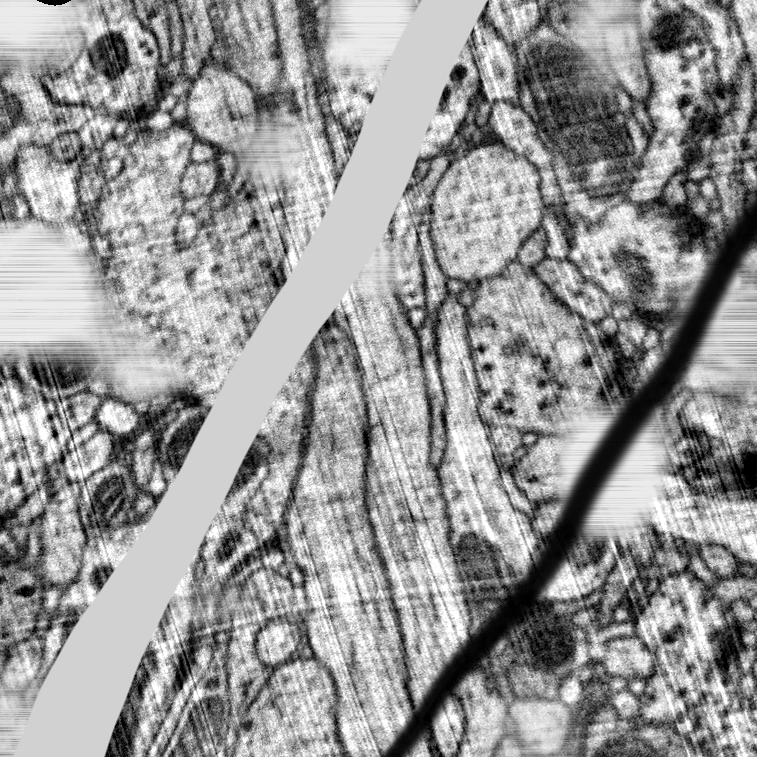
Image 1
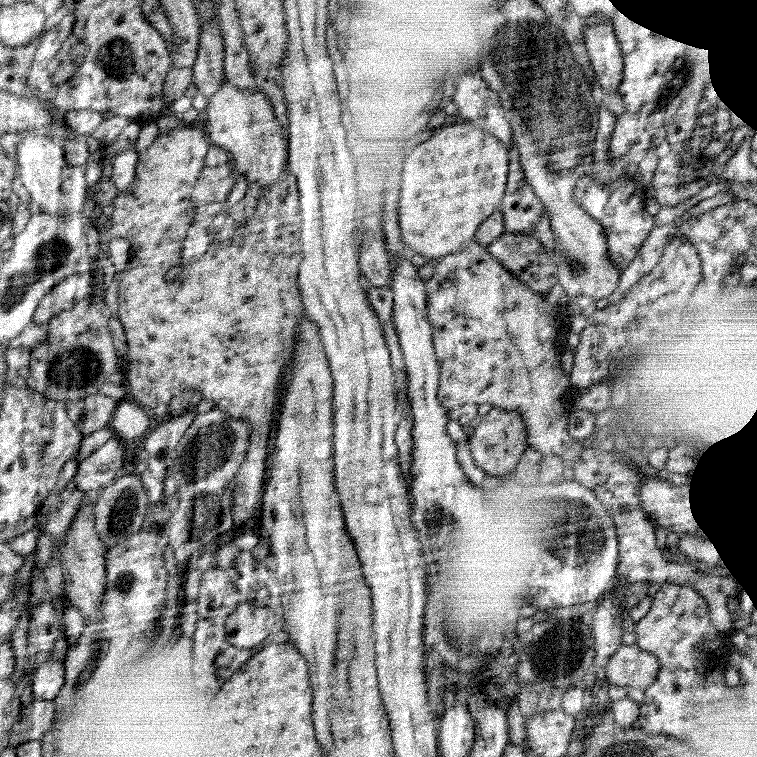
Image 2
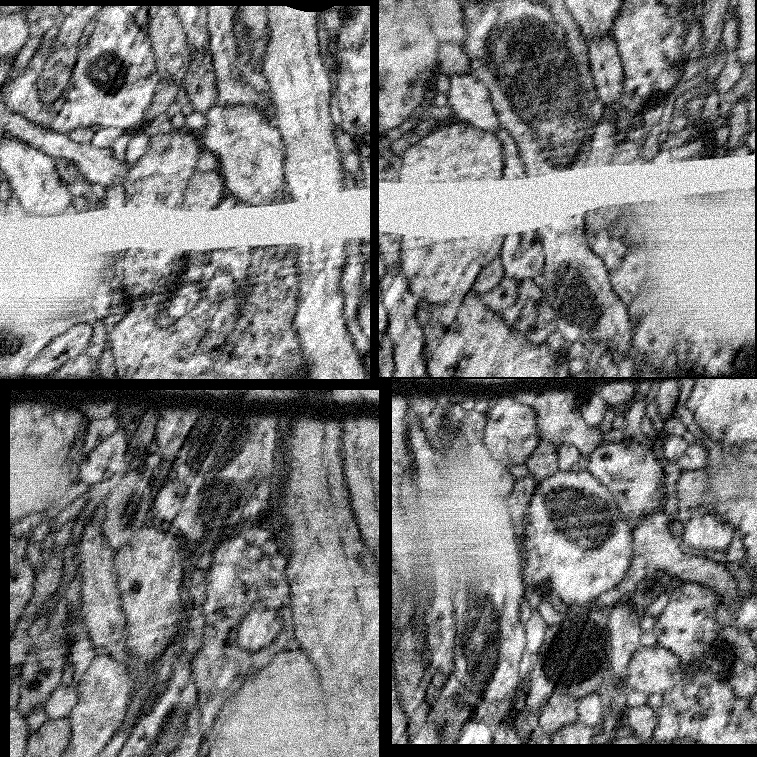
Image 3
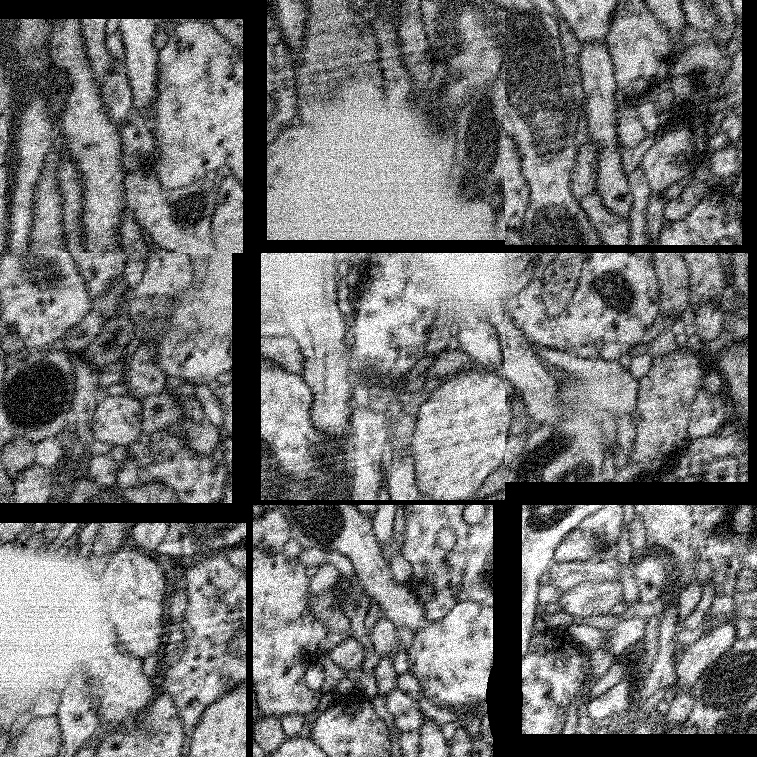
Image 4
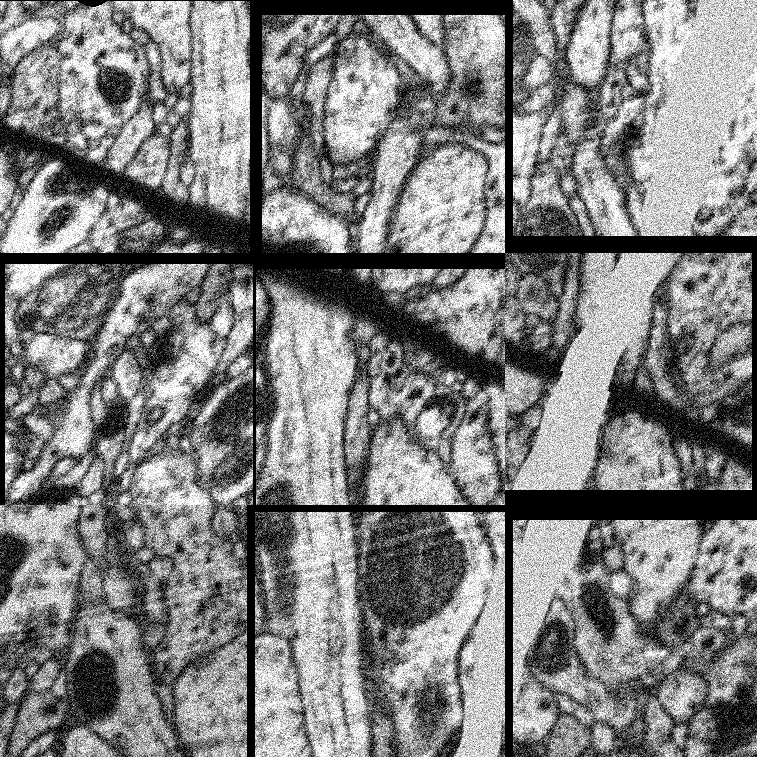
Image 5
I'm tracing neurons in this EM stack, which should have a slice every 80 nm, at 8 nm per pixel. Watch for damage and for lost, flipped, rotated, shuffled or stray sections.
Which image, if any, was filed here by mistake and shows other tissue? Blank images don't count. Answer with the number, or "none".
none

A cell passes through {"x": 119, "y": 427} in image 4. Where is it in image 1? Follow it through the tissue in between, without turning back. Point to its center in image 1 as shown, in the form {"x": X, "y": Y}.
{"x": 628, "y": 658}

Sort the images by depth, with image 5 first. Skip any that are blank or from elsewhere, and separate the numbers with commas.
5, 4, 3, 2, 1

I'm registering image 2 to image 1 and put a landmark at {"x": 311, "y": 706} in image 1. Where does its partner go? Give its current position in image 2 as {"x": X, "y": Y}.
{"x": 285, "y": 690}

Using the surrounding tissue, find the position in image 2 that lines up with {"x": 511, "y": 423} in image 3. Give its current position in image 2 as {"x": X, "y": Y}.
{"x": 497, "y": 440}

